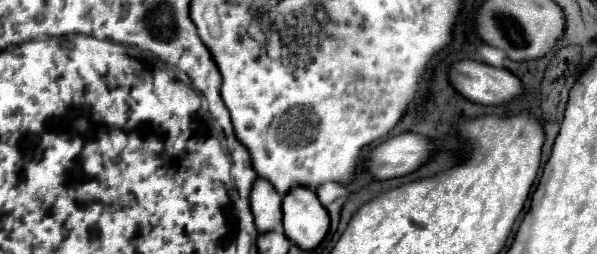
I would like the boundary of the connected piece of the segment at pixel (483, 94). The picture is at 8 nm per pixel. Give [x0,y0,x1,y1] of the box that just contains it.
[449,60,523,106]

